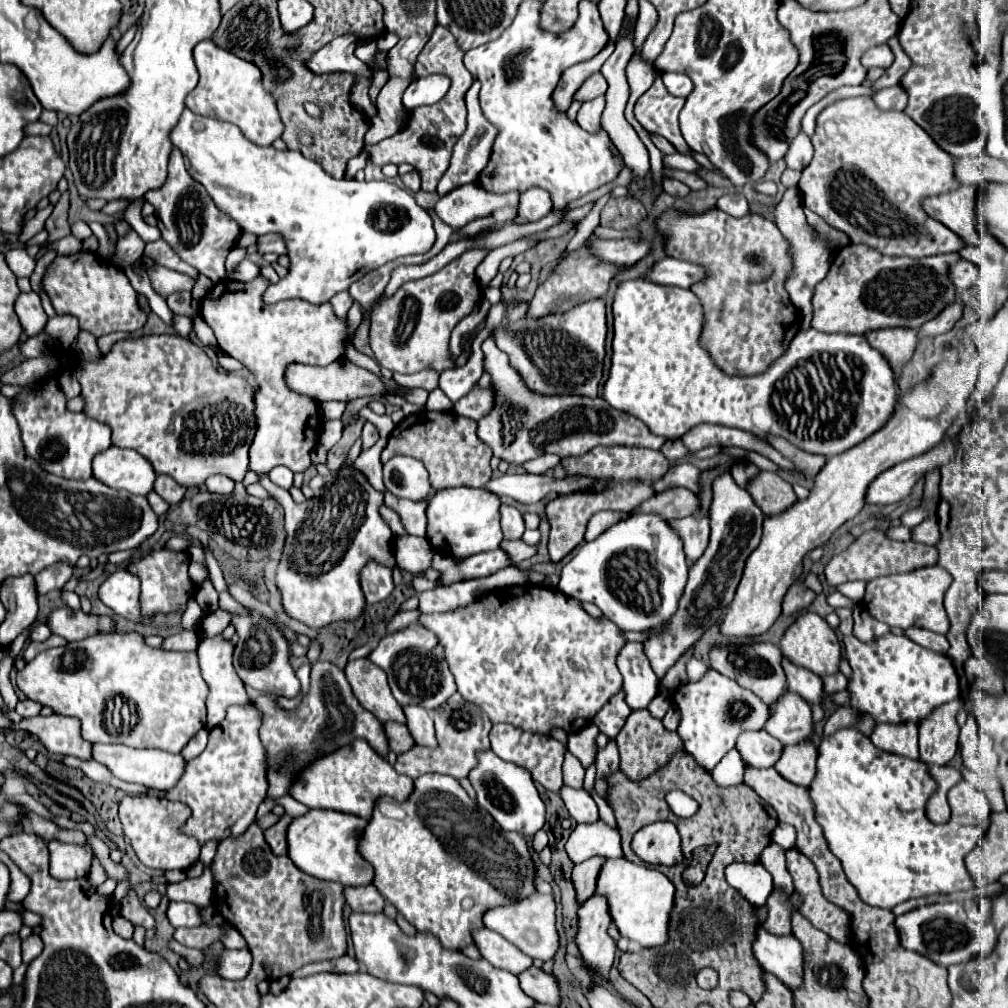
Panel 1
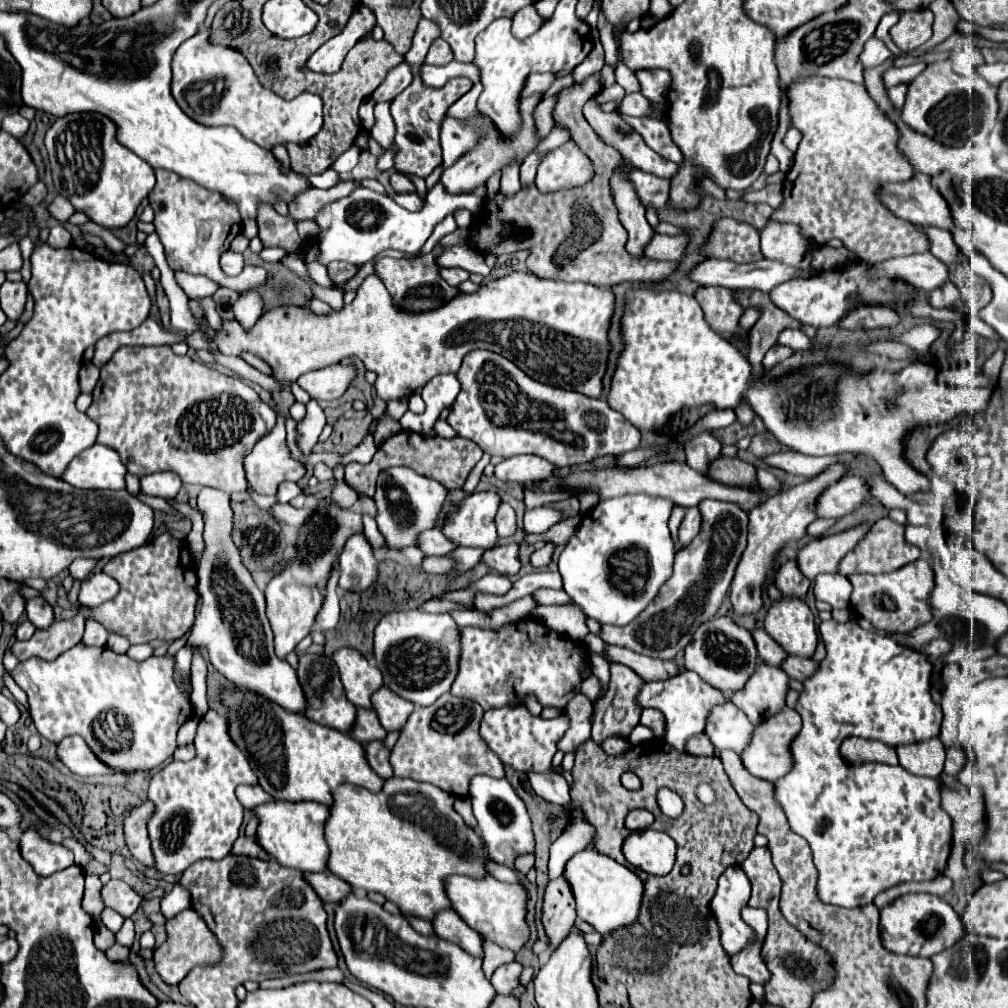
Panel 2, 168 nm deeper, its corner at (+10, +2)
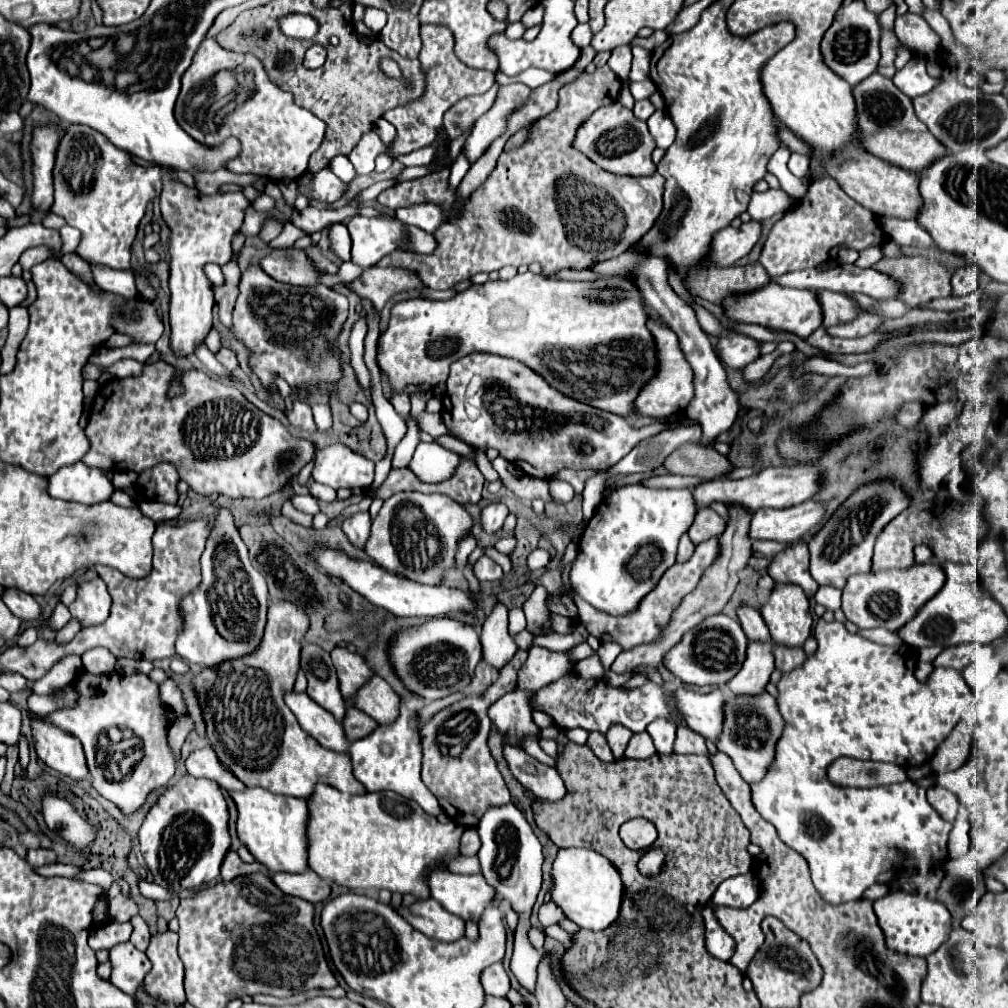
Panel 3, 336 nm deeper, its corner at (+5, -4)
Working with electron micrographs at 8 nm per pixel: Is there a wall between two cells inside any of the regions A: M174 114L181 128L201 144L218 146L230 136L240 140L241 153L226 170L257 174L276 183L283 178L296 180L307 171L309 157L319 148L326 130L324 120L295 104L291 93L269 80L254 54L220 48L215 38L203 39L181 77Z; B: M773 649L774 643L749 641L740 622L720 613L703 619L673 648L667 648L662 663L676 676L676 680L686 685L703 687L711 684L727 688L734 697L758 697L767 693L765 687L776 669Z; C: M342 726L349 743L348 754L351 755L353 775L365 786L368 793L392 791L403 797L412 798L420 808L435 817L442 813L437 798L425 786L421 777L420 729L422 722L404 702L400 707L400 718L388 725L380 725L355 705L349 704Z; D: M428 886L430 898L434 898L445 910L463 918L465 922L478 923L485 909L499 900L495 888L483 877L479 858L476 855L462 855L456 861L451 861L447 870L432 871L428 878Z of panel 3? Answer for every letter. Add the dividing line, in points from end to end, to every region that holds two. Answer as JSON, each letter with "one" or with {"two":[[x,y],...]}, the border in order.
{"A":"one","B":{"two":[[749,641],[746,647],[745,660],[738,672],[728,682],[727,687]]},"C":{"two":[[379,726],[364,737],[356,739],[349,744]]},"D":{"two":[[447,869],[457,873],[481,874]]}}

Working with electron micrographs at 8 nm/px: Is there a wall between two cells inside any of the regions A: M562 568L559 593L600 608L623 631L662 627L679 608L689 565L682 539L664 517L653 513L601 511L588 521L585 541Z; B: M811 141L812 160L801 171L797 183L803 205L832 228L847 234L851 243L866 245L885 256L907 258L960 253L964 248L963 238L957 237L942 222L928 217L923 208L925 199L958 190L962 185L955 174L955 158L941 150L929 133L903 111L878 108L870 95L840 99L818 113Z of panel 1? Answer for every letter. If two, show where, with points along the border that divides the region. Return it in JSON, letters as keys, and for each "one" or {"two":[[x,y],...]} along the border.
{"A":{"two":[[629,515],[610,525],[594,539],[585,541]]},"B":"one"}

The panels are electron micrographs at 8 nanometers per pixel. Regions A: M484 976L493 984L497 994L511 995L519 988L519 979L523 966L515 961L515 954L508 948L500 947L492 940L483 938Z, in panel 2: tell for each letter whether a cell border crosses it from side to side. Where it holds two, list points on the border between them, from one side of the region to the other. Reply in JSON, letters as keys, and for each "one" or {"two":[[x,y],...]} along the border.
{"A":{"two":[[515,961],[500,965],[491,974],[490,980]]}}

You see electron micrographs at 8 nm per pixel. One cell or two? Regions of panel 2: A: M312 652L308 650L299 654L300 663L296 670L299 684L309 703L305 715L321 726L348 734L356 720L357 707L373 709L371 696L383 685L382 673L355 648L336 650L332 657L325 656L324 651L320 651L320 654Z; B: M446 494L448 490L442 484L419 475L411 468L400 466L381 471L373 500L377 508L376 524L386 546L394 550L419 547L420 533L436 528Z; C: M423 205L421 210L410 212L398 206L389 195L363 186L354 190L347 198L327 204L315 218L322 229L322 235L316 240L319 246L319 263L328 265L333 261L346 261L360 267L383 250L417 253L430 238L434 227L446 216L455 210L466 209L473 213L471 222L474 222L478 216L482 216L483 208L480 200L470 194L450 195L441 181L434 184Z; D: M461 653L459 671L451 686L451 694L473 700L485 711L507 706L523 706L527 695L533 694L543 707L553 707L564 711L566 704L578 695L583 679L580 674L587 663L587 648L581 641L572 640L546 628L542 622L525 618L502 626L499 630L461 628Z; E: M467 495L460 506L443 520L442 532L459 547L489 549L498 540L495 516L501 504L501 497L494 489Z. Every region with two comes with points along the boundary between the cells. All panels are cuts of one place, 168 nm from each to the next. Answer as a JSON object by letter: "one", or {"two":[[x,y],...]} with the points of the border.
{"A":{"two":[[332,657],[331,659],[337,667],[339,680],[343,685],[345,696],[356,707]]},"B":"one","C":"one","D":"one","E":"one"}

